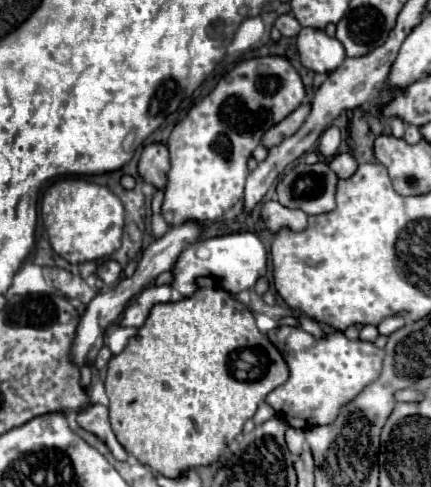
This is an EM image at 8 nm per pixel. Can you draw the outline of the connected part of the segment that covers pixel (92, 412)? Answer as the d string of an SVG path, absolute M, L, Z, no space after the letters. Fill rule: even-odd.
M90 404L84 410L76 412L76 422L80 428L96 434L102 442L106 442L108 450L112 452L112 456L116 460L126 460L128 452L120 446L120 442L116 440L112 428L110 428L110 420L108 420L108 408L102 404Z

